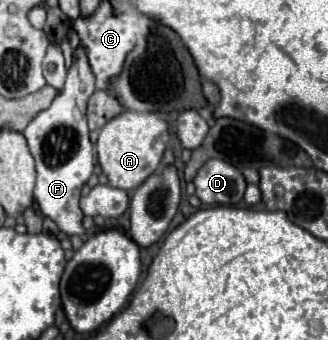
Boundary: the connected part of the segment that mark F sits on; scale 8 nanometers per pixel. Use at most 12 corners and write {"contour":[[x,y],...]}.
{"contour":[[79,45],[51,107],[23,131],[35,201],[83,241],[81,187],[95,167],[95,91]]}

